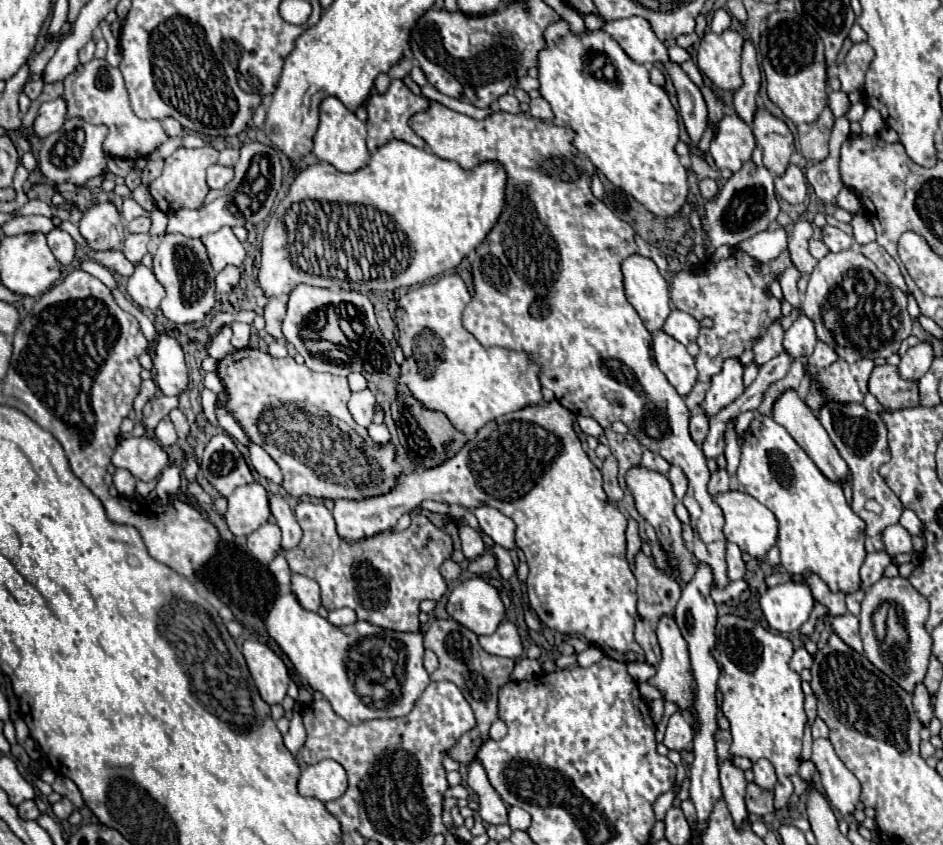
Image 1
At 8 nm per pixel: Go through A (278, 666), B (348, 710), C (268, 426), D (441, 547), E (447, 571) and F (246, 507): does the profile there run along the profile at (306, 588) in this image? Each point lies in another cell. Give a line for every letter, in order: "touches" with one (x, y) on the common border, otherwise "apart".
A: apart
B: touches (301, 604)
C: apart
D: touches (313, 580)
E: apart
F: apart

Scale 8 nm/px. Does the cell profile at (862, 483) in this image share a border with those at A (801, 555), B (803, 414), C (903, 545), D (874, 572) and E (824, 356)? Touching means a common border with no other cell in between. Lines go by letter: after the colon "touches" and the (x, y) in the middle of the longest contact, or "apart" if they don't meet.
A: touches (863, 529)
B: touches (835, 447)
C: touches (883, 531)
D: touches (875, 551)
E: apart

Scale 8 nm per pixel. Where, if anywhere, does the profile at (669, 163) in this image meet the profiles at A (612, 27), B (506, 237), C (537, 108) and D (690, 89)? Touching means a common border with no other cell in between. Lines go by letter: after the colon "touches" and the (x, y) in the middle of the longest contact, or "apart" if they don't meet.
A: touches (623, 49)
B: touches (575, 146)
C: touches (549, 106)
D: touches (679, 117)

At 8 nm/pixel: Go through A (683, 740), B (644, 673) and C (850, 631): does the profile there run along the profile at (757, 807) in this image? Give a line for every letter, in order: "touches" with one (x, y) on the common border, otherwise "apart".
A: apart
B: apart
C: apart

